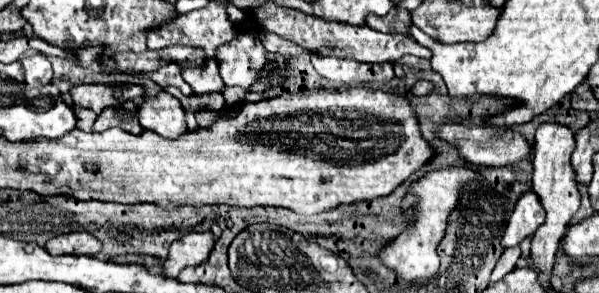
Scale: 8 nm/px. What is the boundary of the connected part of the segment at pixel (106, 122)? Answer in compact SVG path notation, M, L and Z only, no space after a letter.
M124 102L124 104L120 104L120 106L104 108L102 114L96 118L92 130L102 132L102 130L112 128L112 126L118 126L118 128L122 128L122 130L128 130L128 132L132 132L132 134L142 132L140 122L138 122L138 116L136 116L136 106L134 106L134 102Z

